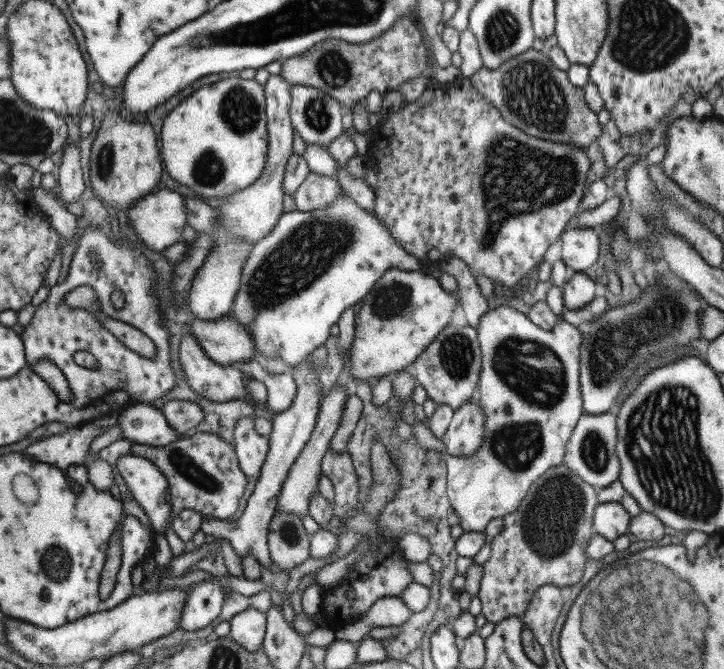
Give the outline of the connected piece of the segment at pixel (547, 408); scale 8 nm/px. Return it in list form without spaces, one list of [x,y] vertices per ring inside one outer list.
[[[497,304],[497,307],[491,305],[491,308],[481,316],[475,332],[478,344],[480,345],[481,356],[481,369],[477,379],[475,393],[477,395],[476,404],[481,406],[481,410],[483,410],[483,439],[481,439],[481,445],[479,445],[479,447],[475,449],[475,453],[471,453],[471,455],[465,455],[463,457],[452,457],[446,455],[446,496],[448,497],[449,506],[459,517],[459,524],[462,530],[483,533],[489,520],[510,514],[510,512],[513,512],[515,508],[519,506],[519,503],[526,496],[529,485],[533,480],[541,476],[548,468],[563,463],[565,444],[567,444],[567,440],[569,440],[573,428],[576,426],[578,419],[583,413],[578,384],[579,343],[581,343],[581,339],[583,339],[583,334],[579,332],[577,327],[574,327],[572,324],[563,320],[557,322],[552,329],[539,328],[535,326],[535,324],[533,324],[533,322],[531,322],[531,320],[529,320],[523,313],[518,312],[507,305],[501,304]]]

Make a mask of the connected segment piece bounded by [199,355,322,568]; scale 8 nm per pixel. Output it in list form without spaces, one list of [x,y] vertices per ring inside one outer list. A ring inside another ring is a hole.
[[[310,355],[299,361],[296,366],[290,368],[290,374],[296,385],[296,394],[291,402],[291,406],[287,409],[275,414],[272,424],[271,433],[268,435],[268,449],[265,455],[265,461],[261,465],[261,472],[255,482],[253,493],[248,497],[247,505],[243,509],[241,515],[230,524],[223,524],[217,519],[211,517],[202,517],[199,533],[210,534],[215,537],[226,539],[233,552],[238,557],[251,554],[255,560],[259,561],[261,568],[271,567],[273,565],[268,555],[266,543],[266,534],[268,531],[268,522],[273,516],[273,508],[275,508],[277,498],[280,494],[280,488],[283,480],[287,478],[289,466],[295,462],[303,445],[307,442],[314,430],[316,424],[316,416],[319,410],[319,396],[321,396],[319,388],[319,379],[312,366],[310,366]]]

